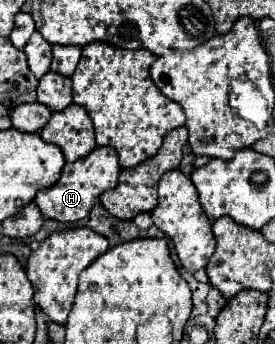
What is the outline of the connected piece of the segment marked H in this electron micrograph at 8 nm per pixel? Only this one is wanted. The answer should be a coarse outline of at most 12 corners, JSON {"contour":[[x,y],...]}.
{"contour":[[96,146],[66,164],[34,204],[62,222],[88,216],[116,186],[116,150]]}

